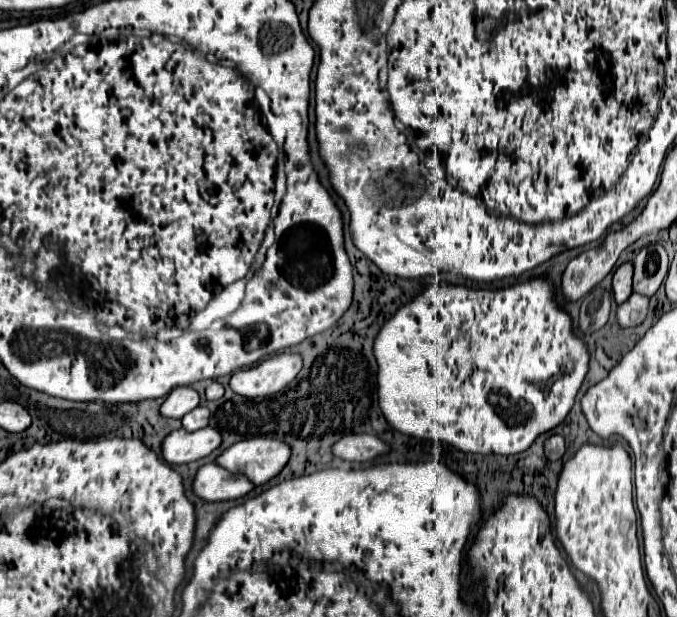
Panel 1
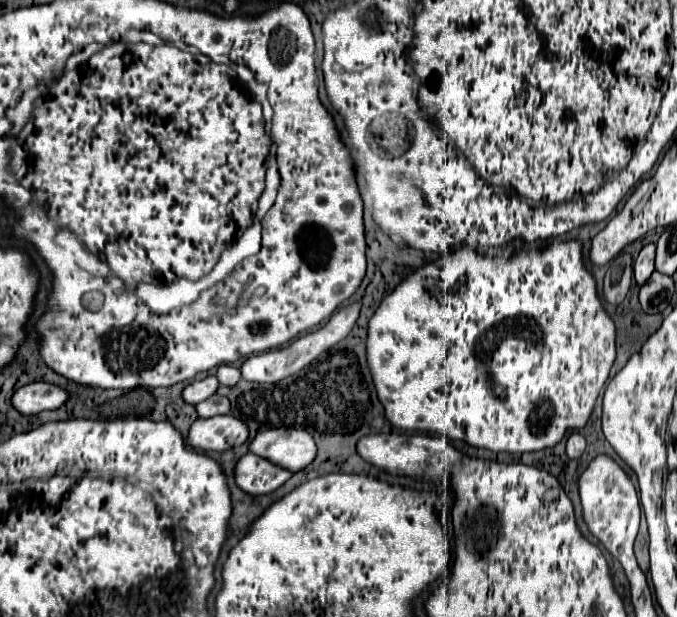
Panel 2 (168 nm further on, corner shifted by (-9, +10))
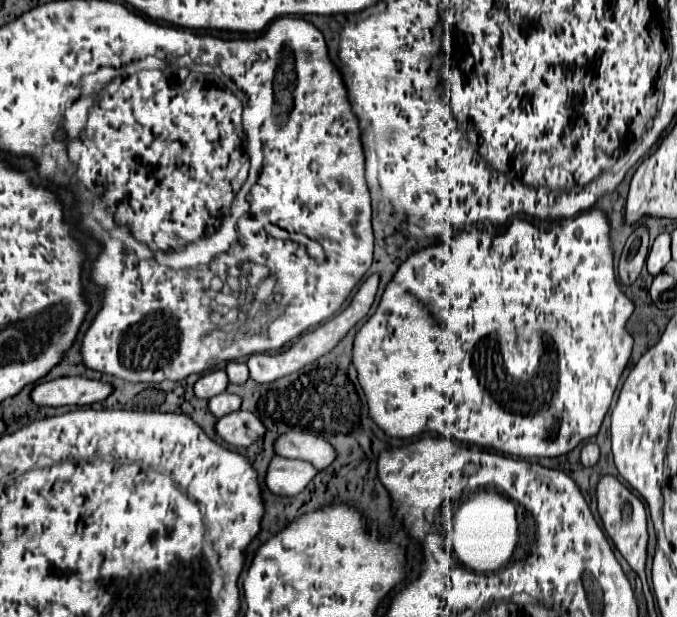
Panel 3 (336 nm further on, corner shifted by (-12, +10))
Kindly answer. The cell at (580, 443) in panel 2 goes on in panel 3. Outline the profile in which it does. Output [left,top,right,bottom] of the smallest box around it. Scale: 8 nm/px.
[580,442,600,466]

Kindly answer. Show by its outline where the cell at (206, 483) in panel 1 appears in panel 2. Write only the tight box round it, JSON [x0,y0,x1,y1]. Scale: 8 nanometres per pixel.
[235,454,293,494]

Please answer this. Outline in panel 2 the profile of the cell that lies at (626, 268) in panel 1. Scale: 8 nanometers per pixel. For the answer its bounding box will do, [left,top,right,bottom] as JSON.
[635,244,657,286]

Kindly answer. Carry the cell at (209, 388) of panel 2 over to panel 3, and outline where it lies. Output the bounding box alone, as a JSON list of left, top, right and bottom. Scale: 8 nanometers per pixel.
[194,368,228,400]

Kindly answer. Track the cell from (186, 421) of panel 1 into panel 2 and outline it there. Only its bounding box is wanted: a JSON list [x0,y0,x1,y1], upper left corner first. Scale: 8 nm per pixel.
[195,394,231,418]

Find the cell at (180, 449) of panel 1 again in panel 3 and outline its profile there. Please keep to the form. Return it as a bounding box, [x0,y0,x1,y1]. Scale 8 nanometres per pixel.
[214,410,264,448]

